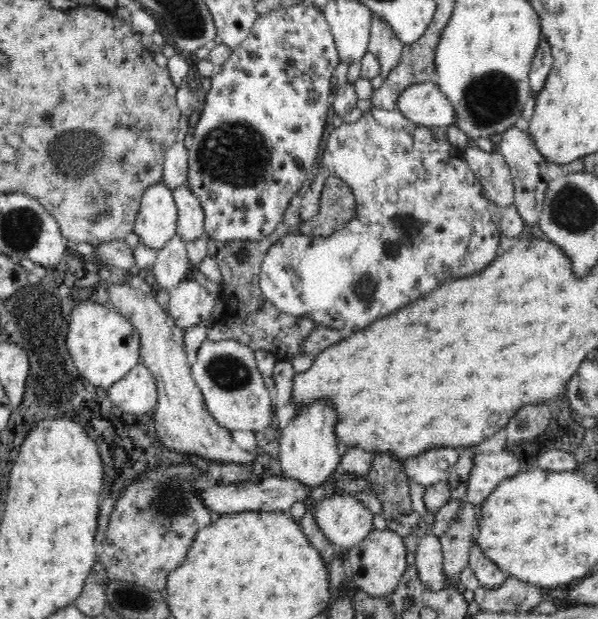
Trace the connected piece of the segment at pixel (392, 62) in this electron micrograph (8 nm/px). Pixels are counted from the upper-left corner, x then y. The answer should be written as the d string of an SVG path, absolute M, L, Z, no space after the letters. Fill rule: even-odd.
M375 17L372 20L368 51L377 55L381 76L385 78L398 65L404 45L385 19L381 21Z

